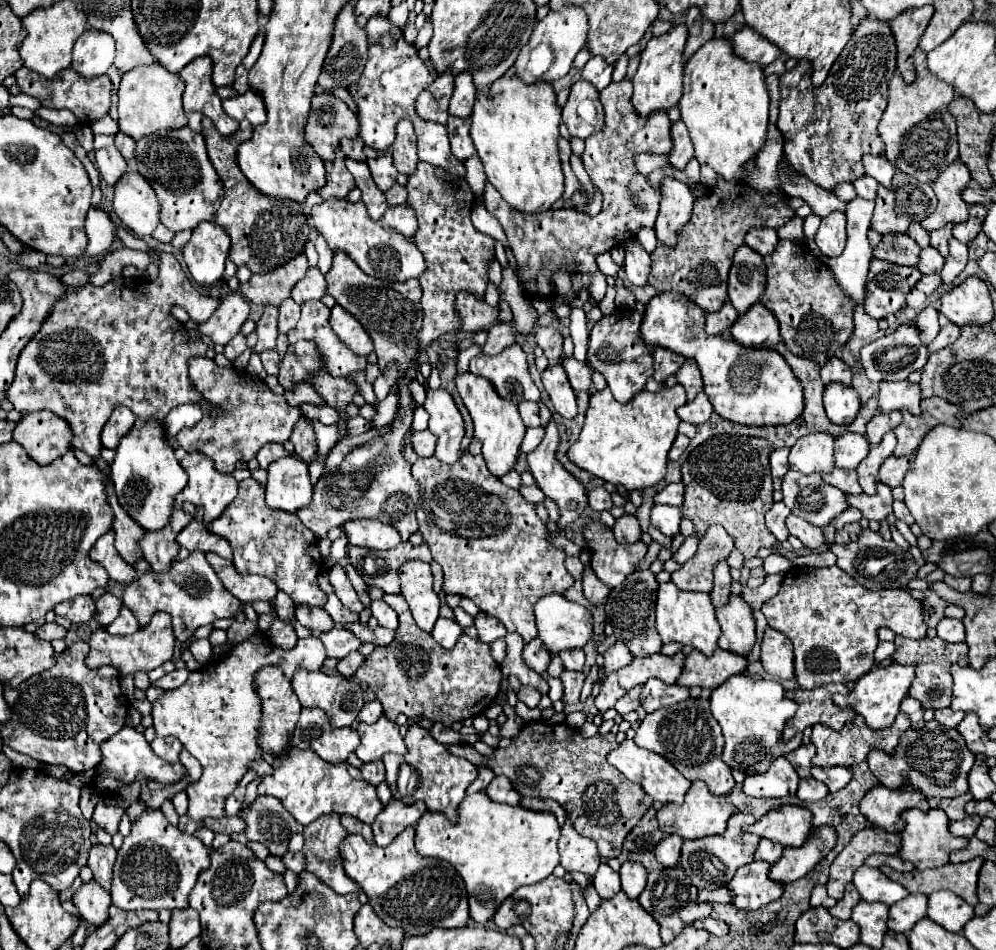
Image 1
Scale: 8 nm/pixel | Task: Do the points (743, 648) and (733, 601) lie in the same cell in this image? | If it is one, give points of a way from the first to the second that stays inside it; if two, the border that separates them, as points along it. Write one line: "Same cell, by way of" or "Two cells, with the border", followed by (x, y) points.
Same cell, by way of (737, 638)

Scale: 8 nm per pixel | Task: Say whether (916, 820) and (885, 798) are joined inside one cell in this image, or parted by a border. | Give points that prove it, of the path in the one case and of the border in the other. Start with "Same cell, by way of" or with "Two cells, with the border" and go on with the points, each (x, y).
Two cells, with the border (900, 833), (903, 830), (903, 821), (901, 821), (901, 813), (904, 810), (920, 809), (924, 812), (927, 812), (930, 809)

